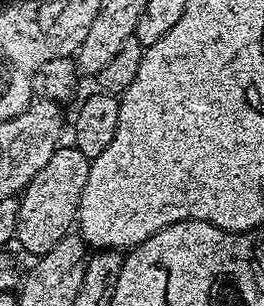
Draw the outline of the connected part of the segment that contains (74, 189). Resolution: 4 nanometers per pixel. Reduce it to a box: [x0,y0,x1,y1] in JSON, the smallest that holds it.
[17,146,91,258]

